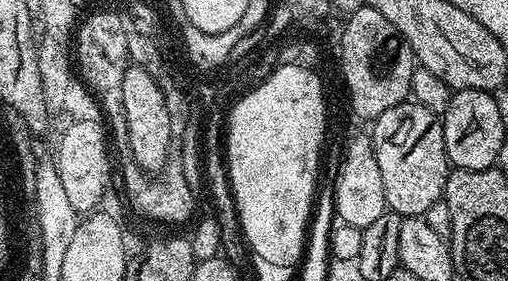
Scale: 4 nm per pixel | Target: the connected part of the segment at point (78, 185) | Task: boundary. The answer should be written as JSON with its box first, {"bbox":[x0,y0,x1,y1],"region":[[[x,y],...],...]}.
{"bbox":[56,119,112,214],"region":[[[75,119],[73,121],[75,124],[70,124],[63,130],[62,137],[58,140],[56,163],[66,197],[78,213],[90,214],[101,205],[98,203],[101,202],[102,195],[110,184],[112,152],[108,147],[107,129],[99,121],[98,125],[94,120],[82,119]]]}

